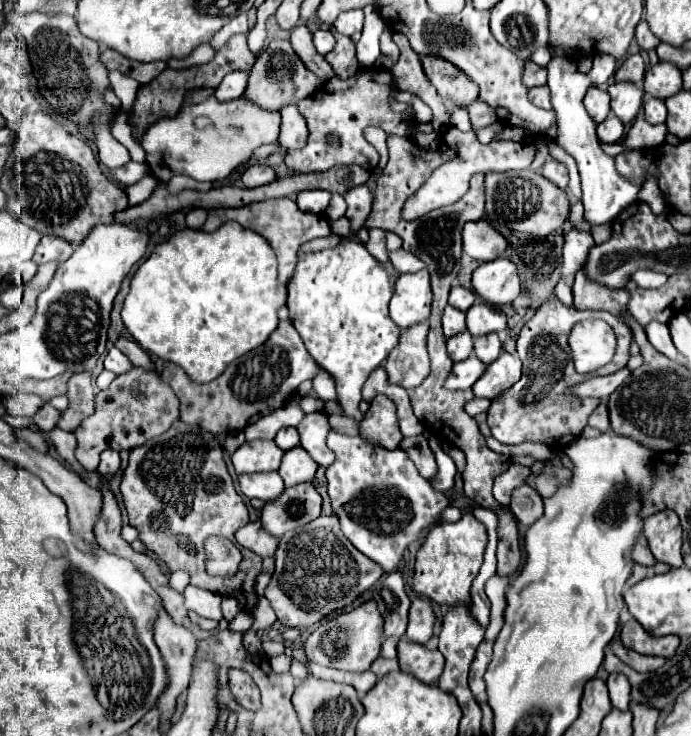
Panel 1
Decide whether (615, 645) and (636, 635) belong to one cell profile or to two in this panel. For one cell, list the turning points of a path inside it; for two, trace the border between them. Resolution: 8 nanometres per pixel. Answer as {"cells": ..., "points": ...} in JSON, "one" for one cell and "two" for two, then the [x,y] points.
{"cells":"two","points":[[620,637],[622,644],[627,649],[636,651],[641,655],[659,656],[666,658]]}

